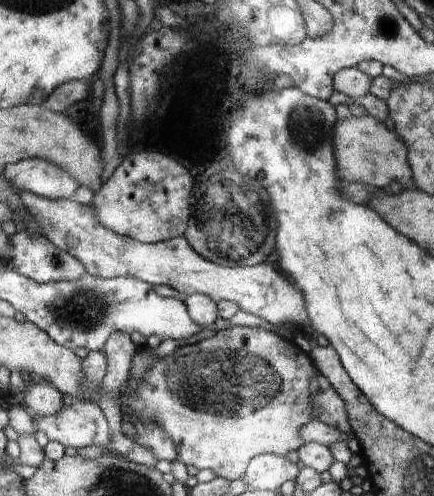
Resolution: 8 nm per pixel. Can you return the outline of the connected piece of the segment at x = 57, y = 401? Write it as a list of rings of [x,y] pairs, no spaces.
[[[27,382],[20,400],[40,416],[54,416],[63,407],[62,393],[51,382]]]

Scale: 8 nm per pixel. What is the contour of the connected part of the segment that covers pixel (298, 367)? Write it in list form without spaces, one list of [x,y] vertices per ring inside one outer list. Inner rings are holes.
[[[240,323],[156,359],[136,390],[128,390],[128,384],[120,388],[118,406],[142,422],[164,428],[177,446],[176,461],[196,466],[198,470],[208,468],[226,480],[240,480],[256,455],[264,452],[286,457],[304,444],[300,430],[314,419],[310,380],[316,376],[317,369],[302,342],[278,336],[262,326],[243,327]]]

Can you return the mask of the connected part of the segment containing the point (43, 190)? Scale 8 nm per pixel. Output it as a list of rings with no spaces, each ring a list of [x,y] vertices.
[[[39,158],[6,164],[2,174],[15,189],[49,199],[72,199],[79,187],[66,170]]]

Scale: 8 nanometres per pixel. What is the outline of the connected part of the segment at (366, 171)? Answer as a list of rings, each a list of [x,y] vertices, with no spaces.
[[[368,114],[337,120],[334,125],[334,156],[338,178],[348,182],[362,182],[370,186],[378,186],[380,190],[388,189],[392,181],[404,188],[414,189],[412,170],[408,164],[407,144],[395,130],[387,130],[383,122]]]

